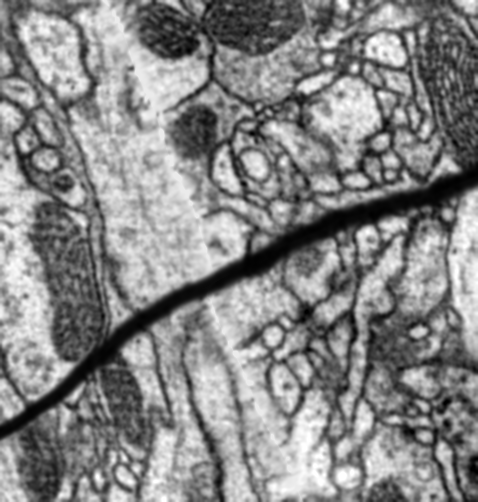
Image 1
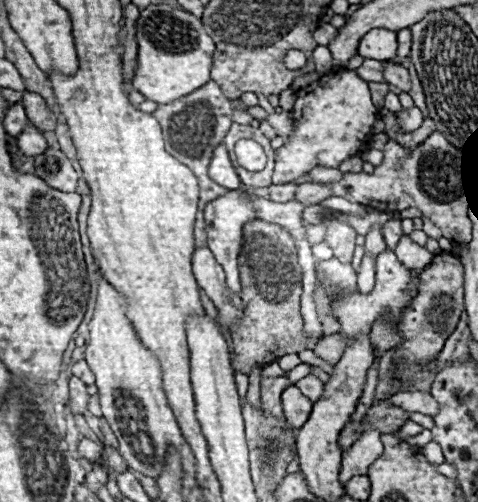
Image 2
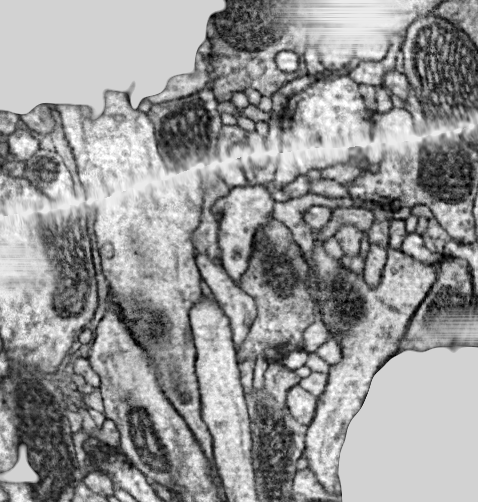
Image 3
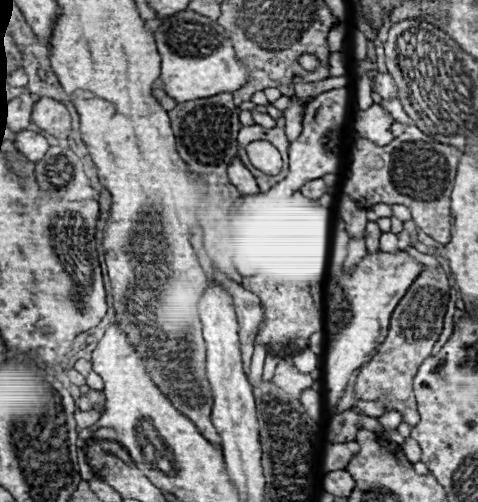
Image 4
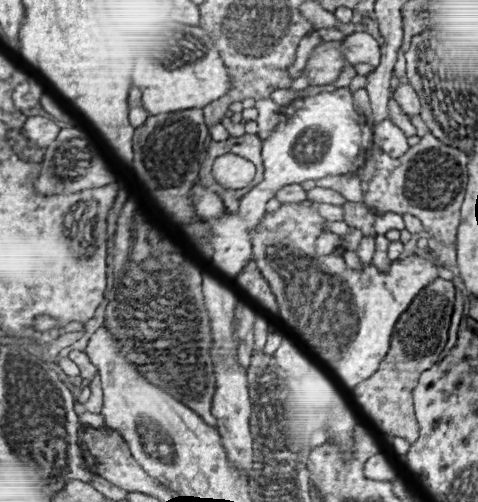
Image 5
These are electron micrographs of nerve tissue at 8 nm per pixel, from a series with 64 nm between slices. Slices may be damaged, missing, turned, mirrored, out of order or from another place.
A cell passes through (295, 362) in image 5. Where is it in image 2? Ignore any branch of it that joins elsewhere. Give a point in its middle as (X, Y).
(271, 389)

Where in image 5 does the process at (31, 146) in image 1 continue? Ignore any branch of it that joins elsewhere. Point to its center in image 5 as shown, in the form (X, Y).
(27, 96)

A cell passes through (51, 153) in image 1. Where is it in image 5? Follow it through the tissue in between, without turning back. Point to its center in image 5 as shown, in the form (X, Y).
(44, 132)

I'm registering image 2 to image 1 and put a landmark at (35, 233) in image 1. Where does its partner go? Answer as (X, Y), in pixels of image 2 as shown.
(23, 211)

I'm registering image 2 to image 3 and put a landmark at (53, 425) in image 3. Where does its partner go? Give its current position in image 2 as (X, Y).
(47, 426)

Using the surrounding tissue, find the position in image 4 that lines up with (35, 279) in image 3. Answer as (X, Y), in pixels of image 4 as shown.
(39, 281)

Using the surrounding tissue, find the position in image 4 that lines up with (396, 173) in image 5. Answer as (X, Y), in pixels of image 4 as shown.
(381, 163)

